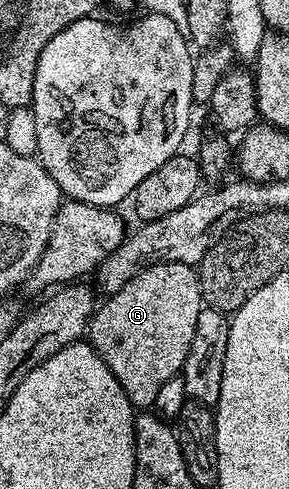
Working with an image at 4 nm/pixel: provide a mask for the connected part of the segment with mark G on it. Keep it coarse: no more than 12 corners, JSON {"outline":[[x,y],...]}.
{"outline":[[151,264],[97,307],[87,343],[133,409],[183,373],[197,269]]}

